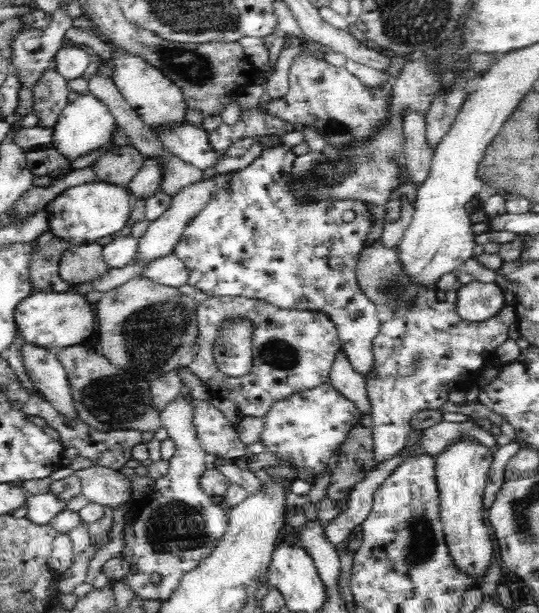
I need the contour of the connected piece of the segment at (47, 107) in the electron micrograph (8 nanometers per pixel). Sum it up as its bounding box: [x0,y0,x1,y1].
[32,59,73,128]

